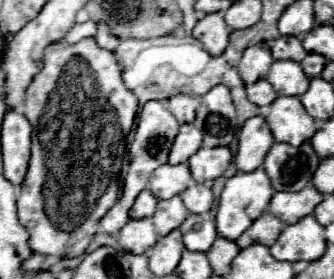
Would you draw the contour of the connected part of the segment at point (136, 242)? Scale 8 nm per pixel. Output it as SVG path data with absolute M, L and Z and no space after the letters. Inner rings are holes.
M150 218L128 220L128 224L118 232L120 248L130 254L144 254L144 250L154 246L156 240L158 240L158 234Z

